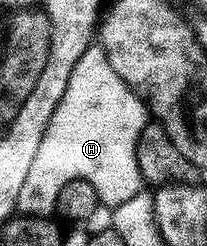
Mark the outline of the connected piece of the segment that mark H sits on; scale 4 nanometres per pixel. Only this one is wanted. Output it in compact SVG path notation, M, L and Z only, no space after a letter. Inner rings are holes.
M91 46L74 64L68 82L68 90L64 90L64 98L60 106L52 114L46 127L44 138L40 142L40 150L36 150L36 158L32 158L32 170L28 170L26 185L18 196L18 208L26 214L50 214L58 207L60 186L73 180L87 180L94 188L105 190L105 194L123 197L137 197L144 181L138 169L136 146L144 126L148 123L148 105L131 85L120 78L100 46Z

